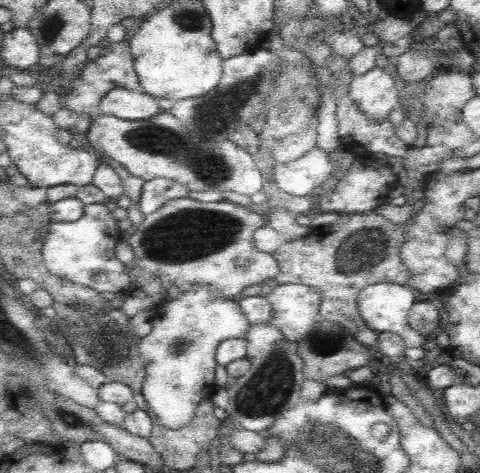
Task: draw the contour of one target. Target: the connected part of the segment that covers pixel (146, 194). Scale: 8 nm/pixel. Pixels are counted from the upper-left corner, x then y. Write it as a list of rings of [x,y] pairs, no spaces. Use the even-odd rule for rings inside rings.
[[[154,177],[145,181],[142,188],[140,210],[144,216],[156,212],[162,204],[176,198],[188,197],[186,185],[166,177]]]

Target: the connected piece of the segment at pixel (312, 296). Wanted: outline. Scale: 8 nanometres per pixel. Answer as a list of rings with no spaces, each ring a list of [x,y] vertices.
[[[302,283],[274,284],[268,286],[264,296],[273,308],[269,324],[278,328],[288,342],[297,344],[318,326],[322,300],[318,289]]]

